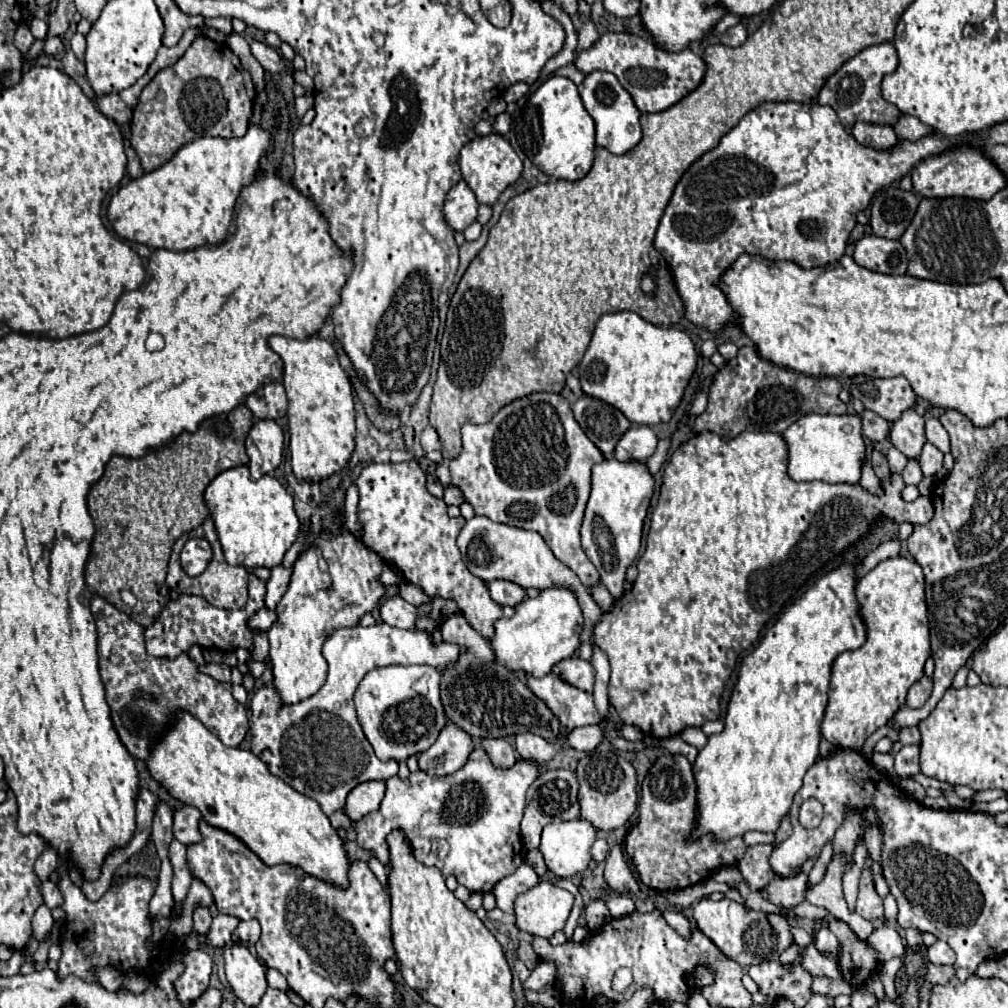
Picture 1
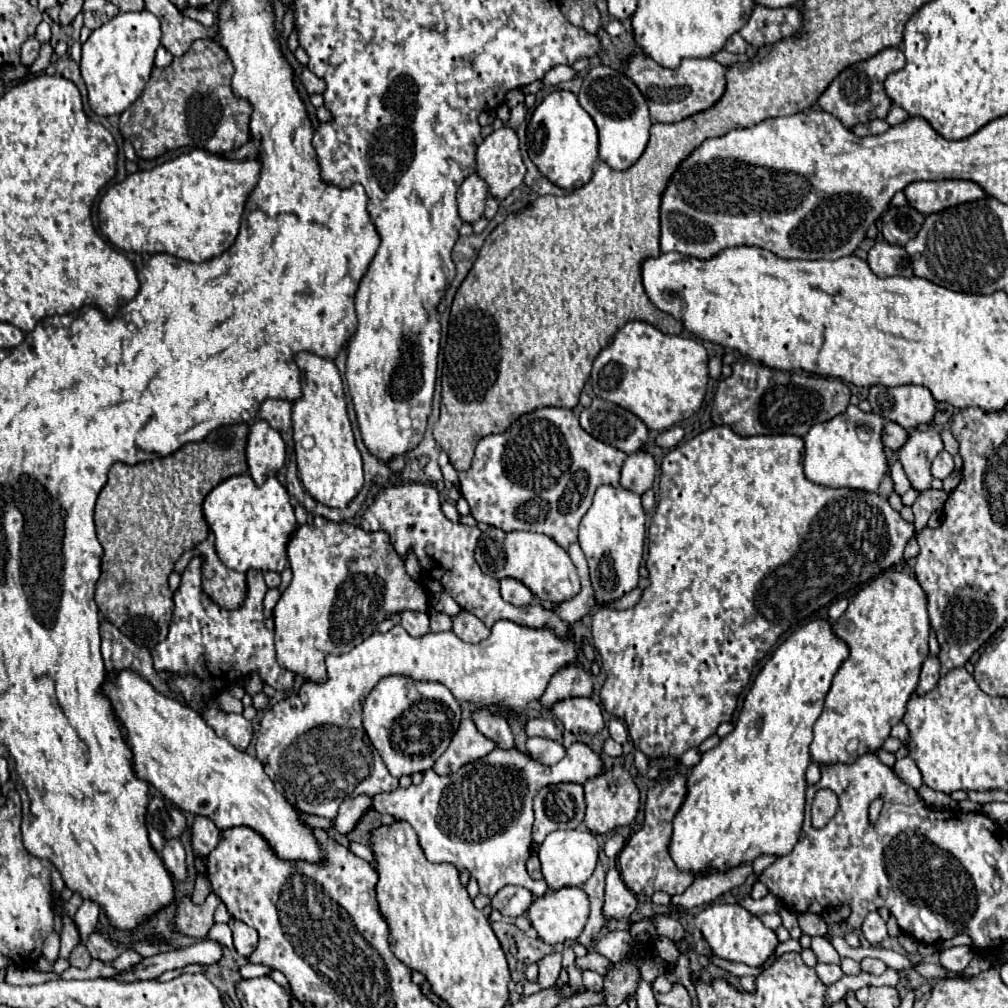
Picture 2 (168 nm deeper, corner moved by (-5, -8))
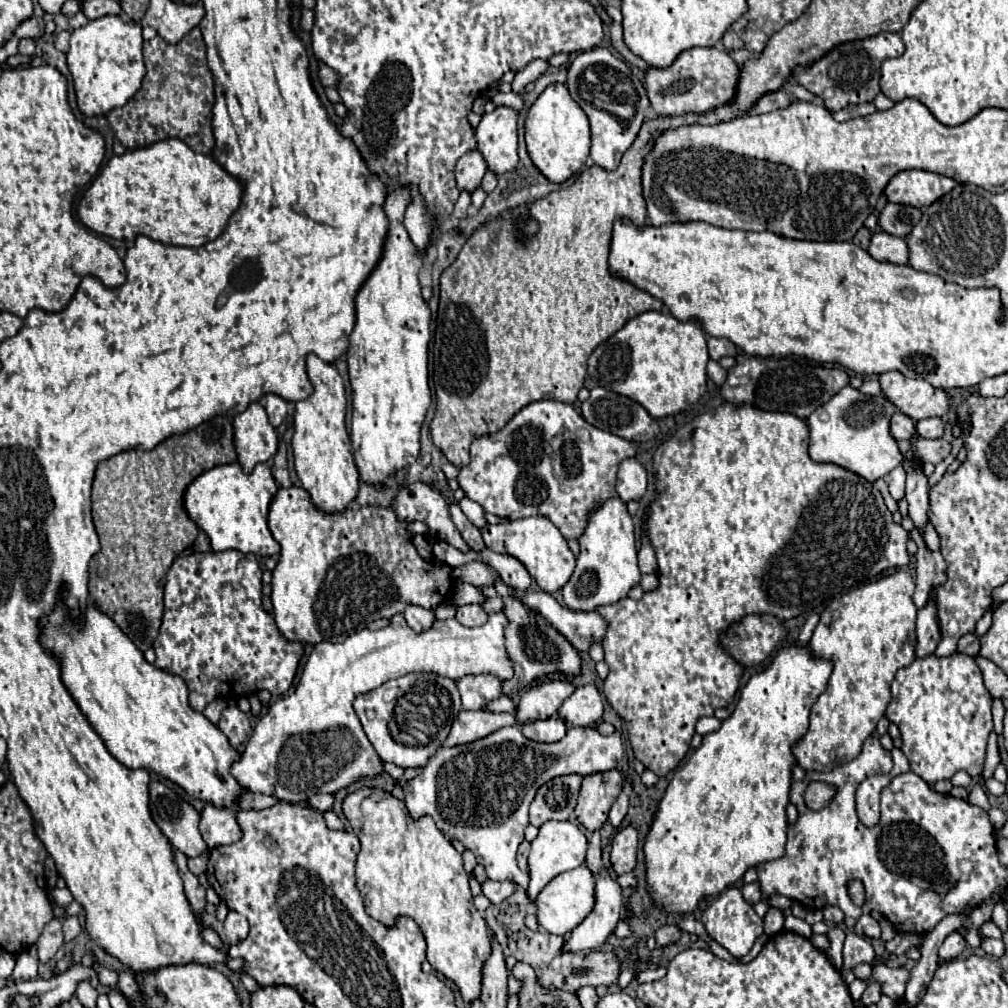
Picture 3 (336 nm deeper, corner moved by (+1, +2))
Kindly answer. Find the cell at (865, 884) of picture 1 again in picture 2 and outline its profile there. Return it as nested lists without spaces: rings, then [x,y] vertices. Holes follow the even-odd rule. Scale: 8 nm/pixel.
[[[868,913],[866,921],[861,927],[864,937],[874,945],[880,943],[882,939],[886,939],[886,923],[878,913]]]

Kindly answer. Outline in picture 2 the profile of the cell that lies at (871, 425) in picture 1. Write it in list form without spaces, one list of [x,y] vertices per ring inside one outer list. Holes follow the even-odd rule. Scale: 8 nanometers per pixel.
[[[886,421],[884,425],[884,433],[882,433],[882,441],[886,447],[898,451],[908,439],[908,431],[904,427],[900,427],[898,423],[892,423],[892,421]]]

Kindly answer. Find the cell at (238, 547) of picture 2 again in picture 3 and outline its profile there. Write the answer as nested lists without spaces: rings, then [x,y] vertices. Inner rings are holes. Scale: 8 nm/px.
[[[228,463],[228,465],[218,465],[206,473],[202,473],[202,477],[196,477],[188,489],[186,489],[186,511],[190,515],[190,519],[210,537],[212,549],[214,551],[228,551],[228,549],[236,549],[240,553],[254,553],[258,557],[272,557],[280,553],[280,545],[274,541],[270,529],[268,529],[268,513],[270,513],[270,503],[274,499],[274,495],[278,493],[278,485],[272,477],[272,471],[266,463],[256,465],[254,471],[250,475],[246,475],[240,467],[240,463]]]

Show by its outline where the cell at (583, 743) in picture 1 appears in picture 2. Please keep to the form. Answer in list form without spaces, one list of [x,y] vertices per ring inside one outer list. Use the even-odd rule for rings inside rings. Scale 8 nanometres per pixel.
[[[542,717],[540,719],[528,719],[526,725],[524,725],[524,729],[526,729],[528,737],[538,735],[538,737],[560,741],[560,733],[556,731],[556,725],[554,725],[552,719],[542,719]]]

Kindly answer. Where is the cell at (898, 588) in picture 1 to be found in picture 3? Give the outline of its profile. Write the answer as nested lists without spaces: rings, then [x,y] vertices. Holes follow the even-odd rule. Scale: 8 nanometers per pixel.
[[[898,569],[876,581],[850,589],[848,593],[832,599],[832,603],[822,611],[820,623],[810,639],[810,649],[814,655],[830,659],[834,663],[834,671],[830,675],[826,691],[812,705],[808,733],[800,743],[794,745],[794,757],[802,769],[830,771],[838,765],[844,765],[860,753],[864,739],[874,733],[878,721],[886,713],[886,705],[890,703],[890,683],[894,681],[896,671],[910,665],[916,659],[914,629],[916,629],[918,609],[912,601],[912,593],[914,593],[914,579],[906,571]]]

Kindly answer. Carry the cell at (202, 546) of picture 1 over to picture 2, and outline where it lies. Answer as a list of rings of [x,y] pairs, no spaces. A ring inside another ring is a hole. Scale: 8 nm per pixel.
[[[194,557],[192,563],[184,569],[182,573],[182,581],[178,585],[178,589],[174,591],[174,615],[170,621],[170,631],[168,637],[158,643],[152,649],[152,661],[154,661],[154,669],[156,671],[170,671],[176,675],[176,679],[168,679],[166,685],[170,691],[178,693],[180,697],[184,697],[190,705],[196,705],[198,711],[206,709],[206,699],[228,691],[230,685],[240,683],[242,679],[246,679],[250,673],[258,673],[260,679],[268,685],[272,685],[276,691],[288,691],[294,685],[294,673],[280,667],[276,661],[276,651],[274,651],[274,633],[266,627],[266,617],[264,617],[264,595],[268,591],[262,571],[258,569],[248,569],[246,571],[246,599],[238,609],[222,609],[218,603],[214,603],[202,589],[202,581],[200,581],[202,558]]]

